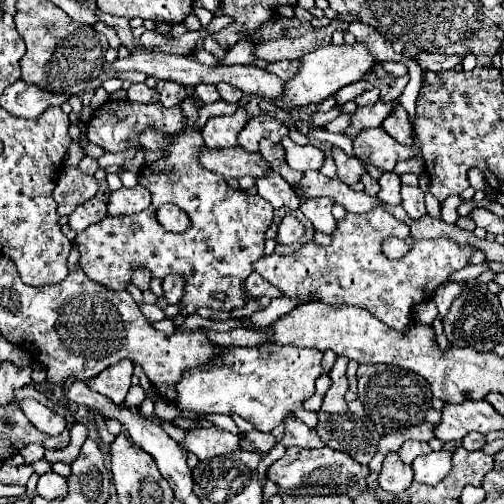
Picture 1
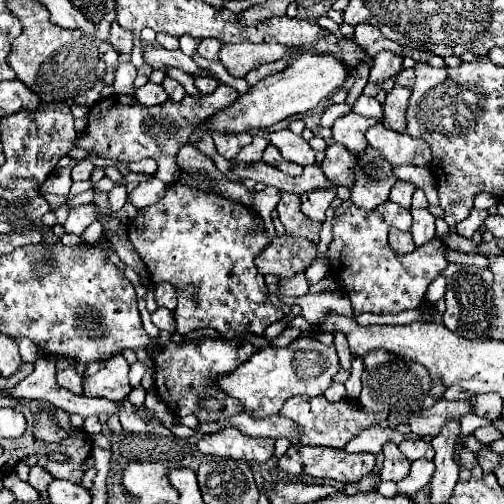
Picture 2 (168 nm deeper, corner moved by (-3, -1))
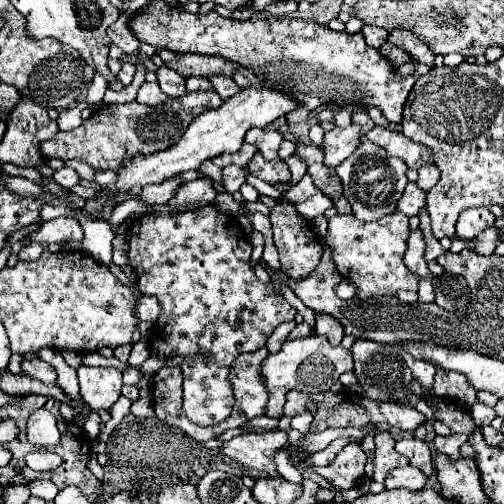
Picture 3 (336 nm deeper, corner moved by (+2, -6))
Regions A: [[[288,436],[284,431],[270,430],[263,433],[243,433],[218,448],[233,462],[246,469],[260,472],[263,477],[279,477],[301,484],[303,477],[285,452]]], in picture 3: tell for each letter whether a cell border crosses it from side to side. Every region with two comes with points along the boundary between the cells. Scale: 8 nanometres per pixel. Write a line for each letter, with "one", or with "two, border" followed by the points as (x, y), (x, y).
A: two, border (284, 449), (280, 449), (273, 456), (277, 476)

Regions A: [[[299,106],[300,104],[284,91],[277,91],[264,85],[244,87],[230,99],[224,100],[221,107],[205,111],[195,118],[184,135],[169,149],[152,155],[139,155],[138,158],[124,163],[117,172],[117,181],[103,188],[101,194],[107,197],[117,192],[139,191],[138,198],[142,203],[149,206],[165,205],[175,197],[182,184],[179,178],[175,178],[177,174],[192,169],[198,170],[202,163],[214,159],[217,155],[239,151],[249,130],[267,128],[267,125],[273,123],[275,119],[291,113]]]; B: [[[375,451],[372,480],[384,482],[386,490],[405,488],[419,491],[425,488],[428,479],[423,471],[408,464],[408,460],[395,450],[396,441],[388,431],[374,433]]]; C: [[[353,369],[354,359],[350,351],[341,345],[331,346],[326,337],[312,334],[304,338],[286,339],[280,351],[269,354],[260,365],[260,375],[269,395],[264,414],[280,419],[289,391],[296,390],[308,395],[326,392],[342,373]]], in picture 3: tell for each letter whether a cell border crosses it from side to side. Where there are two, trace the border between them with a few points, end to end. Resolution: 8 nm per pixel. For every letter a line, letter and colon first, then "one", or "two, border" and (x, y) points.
A: two, border (174, 177), (166, 178), (161, 182), (147, 184), (138, 190)
B: two, border (407, 464), (393, 468), (384, 477), (384, 481)
C: one

